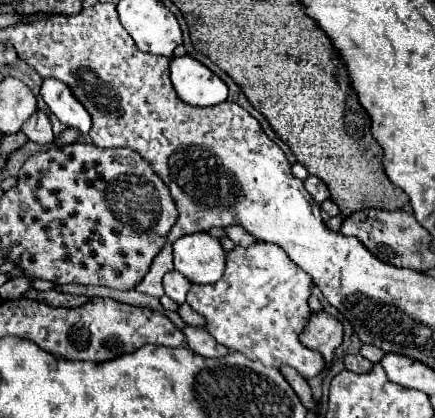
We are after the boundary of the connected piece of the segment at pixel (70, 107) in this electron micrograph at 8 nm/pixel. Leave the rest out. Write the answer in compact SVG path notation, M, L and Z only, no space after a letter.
M44 79L40 95L46 101L46 105L50 107L50 111L60 119L60 123L64 123L66 127L74 127L80 133L90 131L92 119L90 119L88 111L76 101L76 97L72 97L70 89L62 81Z

